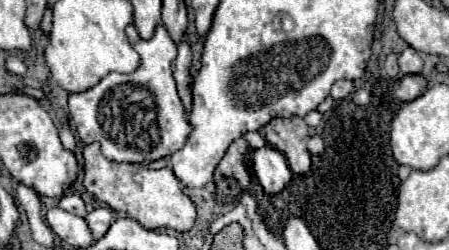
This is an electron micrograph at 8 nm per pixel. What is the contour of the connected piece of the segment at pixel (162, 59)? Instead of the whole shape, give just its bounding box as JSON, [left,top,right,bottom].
[69,24,193,164]

